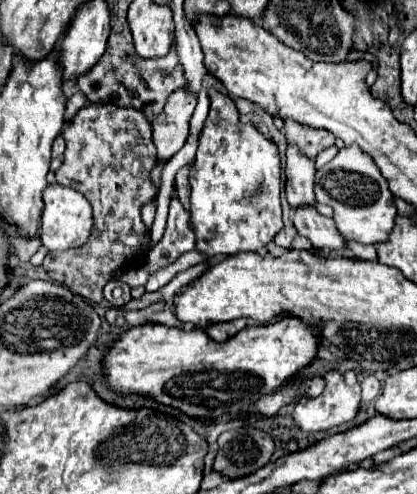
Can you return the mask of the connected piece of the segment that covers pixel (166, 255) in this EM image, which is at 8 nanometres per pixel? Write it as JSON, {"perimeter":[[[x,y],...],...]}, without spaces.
{"perimeter":[[[172,195],[168,225],[166,225],[166,231],[164,231],[164,237],[160,239],[160,243],[148,253],[146,263],[142,267],[138,267],[138,271],[134,271],[134,269],[118,271],[114,275],[114,279],[122,279],[130,287],[146,285],[148,277],[156,269],[174,263],[182,253],[192,251],[194,245],[196,245],[196,237],[194,237],[194,231],[190,229],[190,213],[184,211],[178,197]]]}

